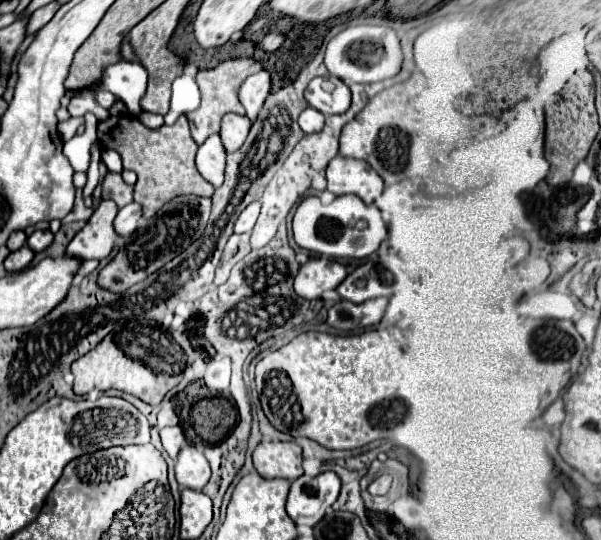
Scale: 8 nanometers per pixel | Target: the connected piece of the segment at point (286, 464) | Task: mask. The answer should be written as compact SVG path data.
M260 441L260 445L252 453L252 461L256 471L266 479L282 477L294 481L304 473L302 449L296 443Z

